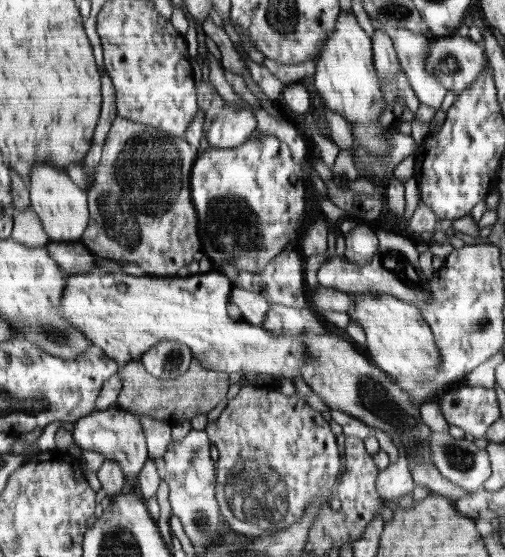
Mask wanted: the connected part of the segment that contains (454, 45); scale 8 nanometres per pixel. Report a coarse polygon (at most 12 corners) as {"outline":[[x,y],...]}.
{"outline":[[435,37],[425,72],[446,91],[466,91],[487,68],[484,46]]}

